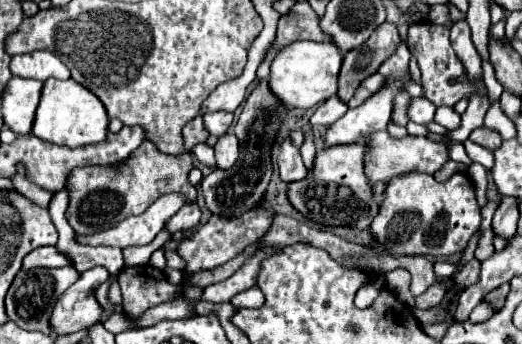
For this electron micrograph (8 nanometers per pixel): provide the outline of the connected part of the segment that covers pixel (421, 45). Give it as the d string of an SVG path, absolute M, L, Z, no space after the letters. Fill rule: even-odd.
M421 21L421 23L413 25L413 27L409 27L409 41L407 43L409 43L411 53L417 57L417 63L419 63L425 97L431 103L435 103L437 107L441 107L441 105L453 107L463 97L471 99L471 95L475 95L475 93L477 95L485 95L487 93L487 87L485 87L485 83L481 79L477 83L471 83L469 77L463 79L465 67L463 67L463 63L457 59L457 55L451 49L449 27L447 25L433 25L429 21Z

